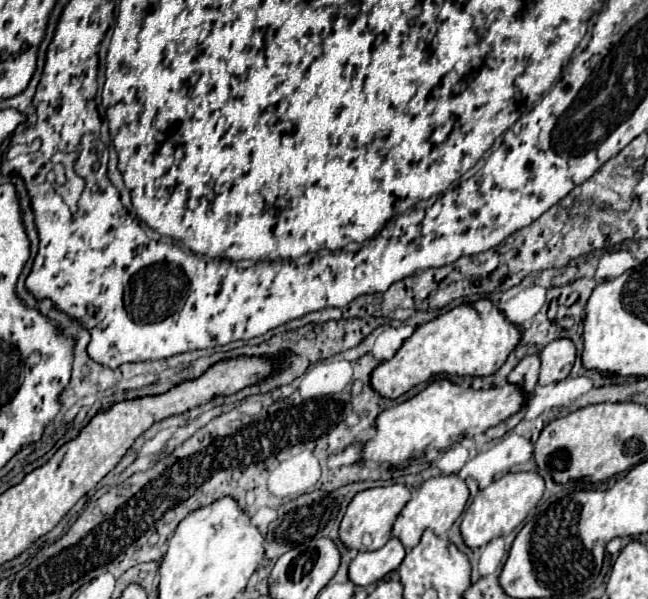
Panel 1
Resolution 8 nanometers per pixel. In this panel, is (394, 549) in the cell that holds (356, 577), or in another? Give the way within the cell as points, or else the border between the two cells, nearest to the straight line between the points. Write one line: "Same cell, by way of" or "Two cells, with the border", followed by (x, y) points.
Same cell, by way of (379, 569)

